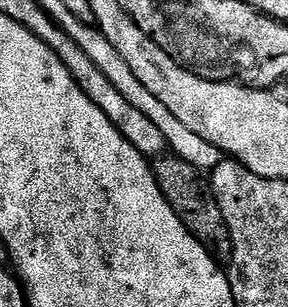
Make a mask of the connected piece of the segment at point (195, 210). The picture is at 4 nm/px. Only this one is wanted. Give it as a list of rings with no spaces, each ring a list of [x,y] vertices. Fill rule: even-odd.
[[[174,154],[158,157],[154,161],[153,171],[161,194],[165,194],[169,206],[173,206],[177,218],[181,218],[185,227],[205,245],[212,256],[230,257],[229,226],[225,222],[225,214],[221,214],[221,206],[217,206],[217,198],[211,193],[210,183],[205,179],[204,173]]]

